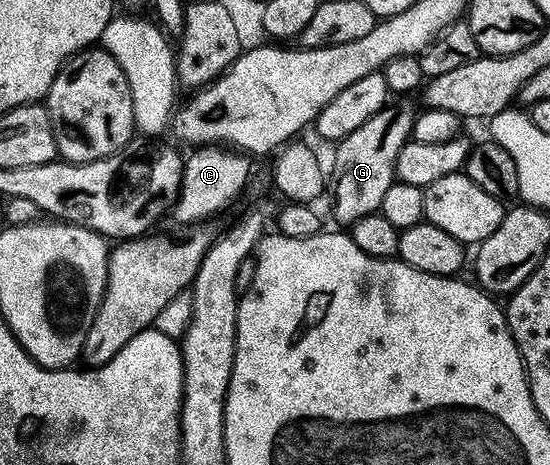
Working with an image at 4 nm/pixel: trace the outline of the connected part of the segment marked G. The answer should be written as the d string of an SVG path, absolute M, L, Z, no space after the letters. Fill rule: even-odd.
M404 98L399 102L401 104L385 105L378 113L375 113L370 120L366 120L365 124L359 125L354 132L336 143L336 150L332 158L332 174L330 170L330 178L334 180L334 216L345 226L350 226L358 221L362 216L375 214L379 211L382 204L382 197L386 194L388 188L395 182L396 160L398 152L411 139L412 128L414 127L414 119L418 114L417 108L408 101L411 99Z

